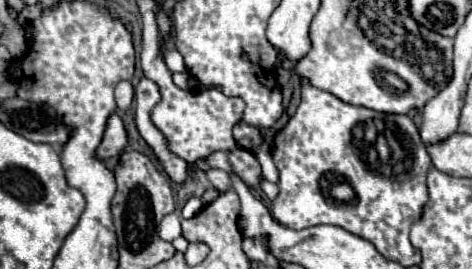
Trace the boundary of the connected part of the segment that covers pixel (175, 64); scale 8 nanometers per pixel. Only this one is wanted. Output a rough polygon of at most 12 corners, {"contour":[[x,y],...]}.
{"contour":[[165,46],[163,62],[173,74],[187,70],[183,56]]}

